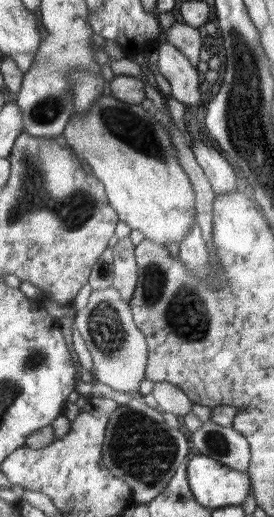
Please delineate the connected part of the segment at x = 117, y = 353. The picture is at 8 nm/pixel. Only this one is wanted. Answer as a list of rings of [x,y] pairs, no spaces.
[[[113,286],[107,289],[92,290],[84,309],[76,313],[74,327],[81,333],[87,351],[91,354],[93,367],[96,370],[97,381],[115,391],[130,393],[139,391],[139,386],[145,380],[144,372],[147,365],[148,346],[141,332],[134,323],[130,305],[121,299],[121,295]]]

